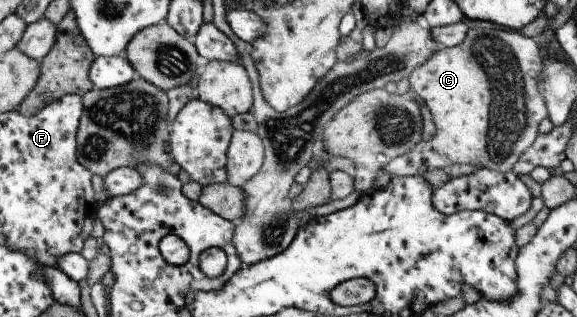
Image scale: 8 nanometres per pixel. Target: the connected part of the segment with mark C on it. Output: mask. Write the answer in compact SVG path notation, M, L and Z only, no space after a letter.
M476 19L474 21L474 27L468 29L466 37L462 39L462 43L454 47L441 48L436 51L432 57L428 57L424 61L424 65L418 65L416 69L412 69L408 80L414 91L424 100L424 103L428 106L432 114L432 119L436 125L436 134L429 140L421 140L414 148L404 155L395 157L387 166L383 167L383 171L391 176L422 176L425 171L437 169L447 170L449 166L454 163L460 163L460 165L475 165L480 168L488 168L499 172L510 172L517 159L528 149L536 139L538 135L538 125L548 117L548 110L546 109L546 103L540 93L538 93L538 77L542 73L542 56L541 47L538 44L537 39L531 37L525 37L521 35L519 31L506 29L496 25L496 23L490 23L490 21L480 21Z

